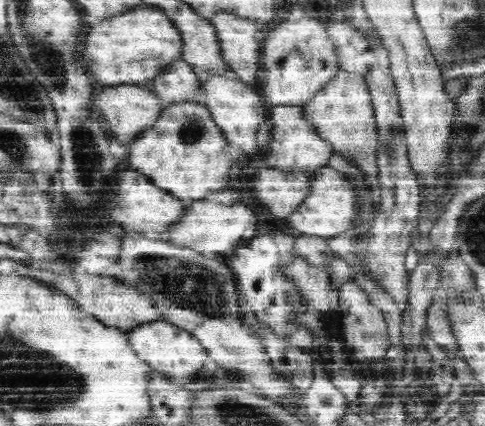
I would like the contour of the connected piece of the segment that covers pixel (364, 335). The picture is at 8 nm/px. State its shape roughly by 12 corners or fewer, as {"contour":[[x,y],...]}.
{"contour":[[354,280],[339,289],[345,338],[371,365],[392,357],[381,311]]}

